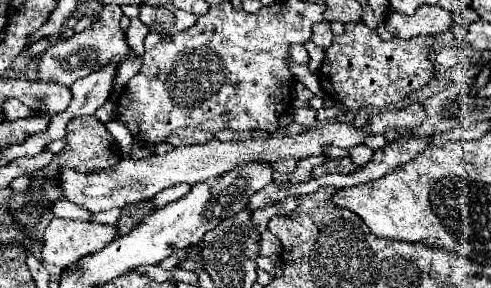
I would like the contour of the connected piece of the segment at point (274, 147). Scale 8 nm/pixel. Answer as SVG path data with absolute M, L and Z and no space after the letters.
M411 104L405 110L397 110L397 112L381 112L371 116L367 130L359 130L353 124L325 124L325 126L317 126L313 130L307 130L303 134L297 136L285 136L285 138L251 138L251 140L243 140L243 142L219 142L219 140L209 140L205 144L193 144L193 146L181 146L181 148L173 148L169 154L165 156L151 156L147 160L121 160L119 164L111 166L111 168L103 168L103 170L91 170L87 174L77 172L73 168L59 168L59 188L63 192L63 198L83 206L89 212L101 212L101 210L111 210L111 208L123 208L125 204L135 204L141 200L149 200L155 194L159 194L165 188L171 188L175 184L187 182L187 184L197 184L203 182L207 178L215 178L221 176L233 168L237 168L241 162L255 162L255 160L263 160L263 162L277 162L279 158L293 158L293 160L301 160L301 158L309 158L309 156L319 156L323 154L325 146L339 146L343 150L349 150L357 144L363 144L365 134L383 134L385 130L399 130L403 126L413 128L419 126L425 120L425 112L421 108L421 104Z

